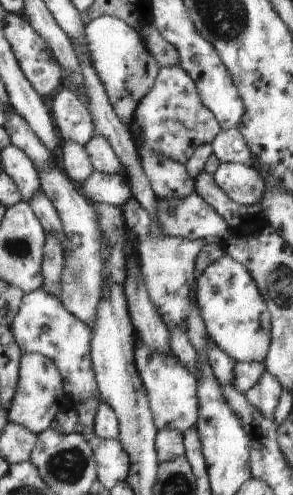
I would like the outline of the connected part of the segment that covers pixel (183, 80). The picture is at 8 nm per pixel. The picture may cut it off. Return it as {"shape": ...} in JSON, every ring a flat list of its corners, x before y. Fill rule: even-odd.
{"shape":[[179,65,160,67,153,88,135,109,131,128,139,156,145,151,153,150,184,165,196,148,210,144,221,130,211,111,201,102,195,82]]}

